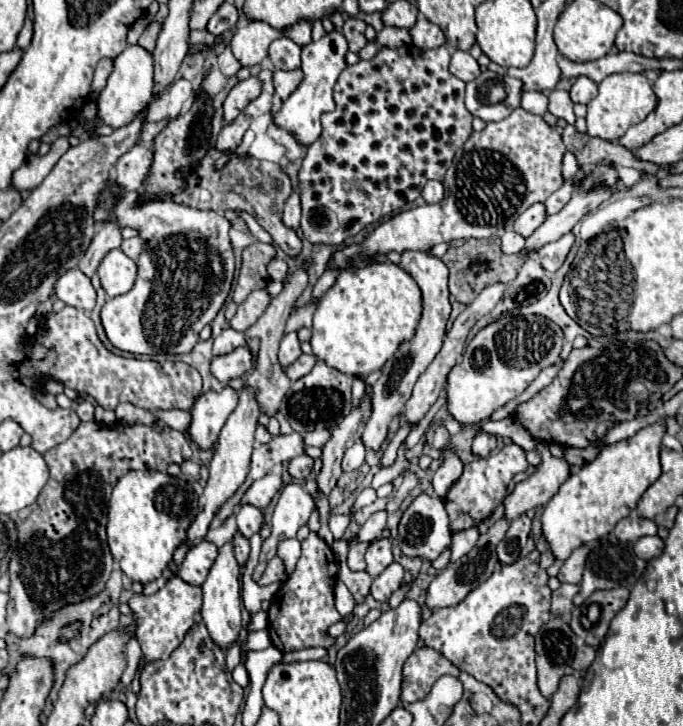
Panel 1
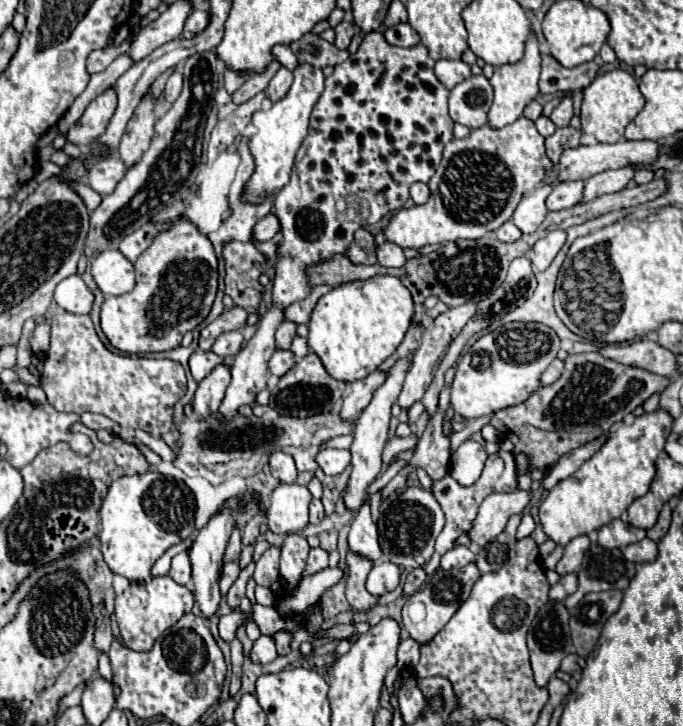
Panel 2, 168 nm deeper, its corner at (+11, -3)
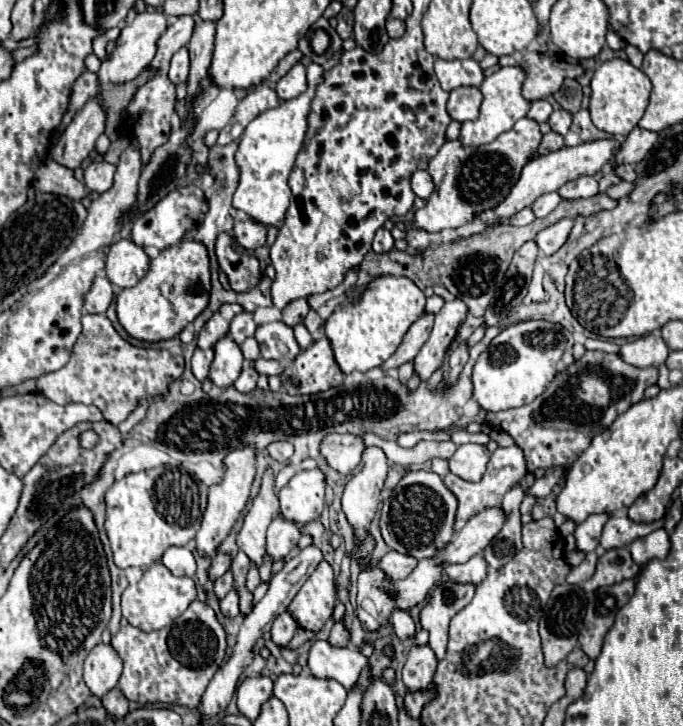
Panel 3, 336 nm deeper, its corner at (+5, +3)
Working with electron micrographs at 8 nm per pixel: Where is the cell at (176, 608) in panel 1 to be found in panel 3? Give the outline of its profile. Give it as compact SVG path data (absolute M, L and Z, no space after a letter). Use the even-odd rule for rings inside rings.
M152 564L150 568L144 570L144 576L138 584L128 586L122 594L122 616L136 628L140 630L160 630L172 624L184 610L186 606L196 600L196 586L192 578L178 578L172 576L170 570L166 570L164 564Z

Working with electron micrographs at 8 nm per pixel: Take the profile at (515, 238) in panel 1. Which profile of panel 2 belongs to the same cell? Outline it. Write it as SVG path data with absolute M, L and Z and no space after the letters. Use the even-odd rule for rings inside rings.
M506 222L506 224L502 224L502 226L496 230L496 238L498 238L500 242L506 242L506 244L516 242L520 236L522 236L522 232L520 232L512 222Z

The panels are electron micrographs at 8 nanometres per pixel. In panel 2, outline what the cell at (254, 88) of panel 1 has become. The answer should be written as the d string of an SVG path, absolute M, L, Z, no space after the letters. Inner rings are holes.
M272 62L264 72L260 72L260 74L250 74L250 78L232 94L232 102L234 102L234 104L244 104L244 102L248 102L252 96L256 96L258 92L262 92L262 90L268 86L270 78L276 74L278 68L280 68L280 64L278 64L278 62Z

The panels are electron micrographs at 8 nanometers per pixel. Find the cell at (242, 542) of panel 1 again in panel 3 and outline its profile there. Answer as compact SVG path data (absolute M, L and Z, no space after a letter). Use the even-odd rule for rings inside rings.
M226 572L222 578L218 578L214 582L214 594L216 594L218 600L222 600L230 590L232 590L232 574Z

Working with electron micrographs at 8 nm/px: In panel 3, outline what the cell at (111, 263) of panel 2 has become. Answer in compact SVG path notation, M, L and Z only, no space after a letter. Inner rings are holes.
M118 240L106 254L106 276L120 288L136 286L148 272L150 258L132 240Z

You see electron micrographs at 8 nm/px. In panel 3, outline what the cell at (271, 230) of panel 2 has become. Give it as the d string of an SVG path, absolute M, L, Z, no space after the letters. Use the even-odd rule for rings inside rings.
M250 218L234 224L234 238L238 246L242 246L244 250L256 250L264 246L266 232L268 232L266 226L258 226L258 222L250 222Z

